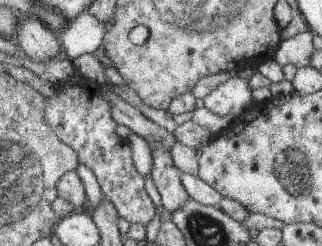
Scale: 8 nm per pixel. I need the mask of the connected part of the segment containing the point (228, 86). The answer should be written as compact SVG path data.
M235 76L212 91L204 99L204 107L218 116L235 113L239 118L246 110L255 105L253 91L248 81Z

